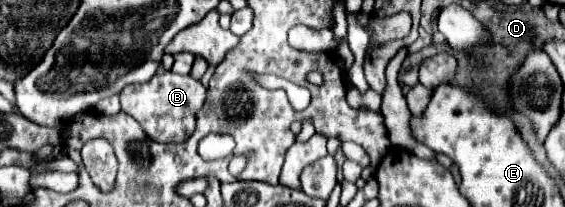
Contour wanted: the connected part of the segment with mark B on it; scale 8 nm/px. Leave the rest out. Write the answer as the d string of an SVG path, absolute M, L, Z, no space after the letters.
M165 71L161 75L155 75L149 83L135 83L125 87L119 97L121 109L133 119L137 119L149 139L157 143L183 143L195 131L197 111L203 107L205 91L207 89L203 89L201 81L187 75L179 75L175 71Z

